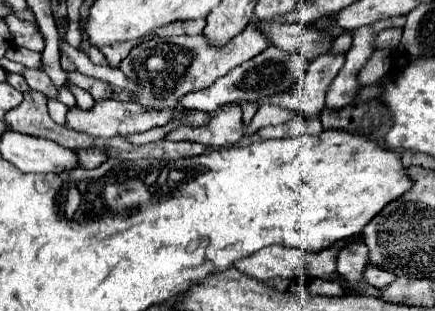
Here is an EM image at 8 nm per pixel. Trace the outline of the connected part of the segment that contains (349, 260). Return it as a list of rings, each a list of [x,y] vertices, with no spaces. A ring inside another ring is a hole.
[[[363,239],[359,241],[349,241],[337,257],[337,271],[349,281],[361,281],[363,279],[363,269],[367,267],[367,245]]]

